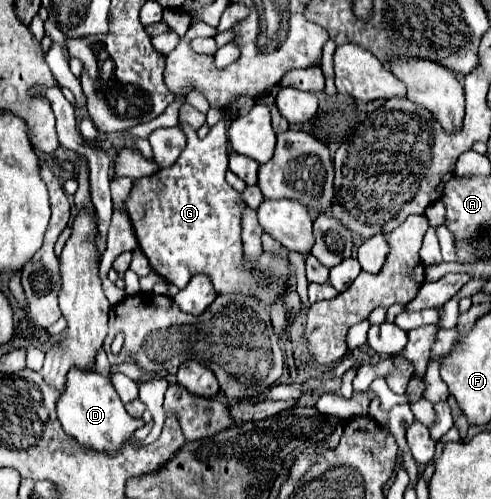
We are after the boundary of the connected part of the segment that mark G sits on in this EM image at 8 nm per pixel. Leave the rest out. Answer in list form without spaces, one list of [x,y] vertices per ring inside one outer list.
[[[225,119],[219,121],[217,125],[213,125],[205,139],[199,139],[199,137],[197,137],[197,131],[195,131],[191,125],[181,125],[181,121],[179,121],[179,127],[181,127],[181,131],[183,131],[185,137],[187,137],[187,147],[185,147],[185,151],[179,155],[179,159],[177,159],[171,167],[159,169],[157,173],[149,175],[149,177],[137,179],[137,181],[133,183],[133,189],[131,189],[129,197],[125,199],[125,211],[127,211],[127,215],[129,215],[131,223],[133,223],[133,229],[135,229],[137,241],[139,241],[139,249],[141,249],[141,251],[145,253],[145,257],[149,259],[151,269],[153,269],[157,275],[161,275],[167,283],[177,285],[179,289],[183,289],[183,287],[189,283],[189,279],[191,279],[193,275],[205,273],[205,275],[211,277],[213,287],[215,287],[217,293],[255,293],[255,289],[259,287],[259,283],[253,283],[251,273],[245,273],[245,271],[241,269],[241,257],[243,257],[243,249],[241,249],[241,209],[245,209],[245,203],[243,203],[241,193],[237,193],[237,191],[235,191],[233,187],[229,187],[227,181],[225,181],[227,161],[229,161],[229,159],[227,159],[227,157],[229,157],[229,151],[227,151],[227,127],[225,127]]]

